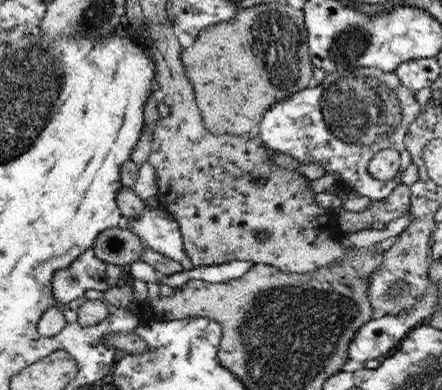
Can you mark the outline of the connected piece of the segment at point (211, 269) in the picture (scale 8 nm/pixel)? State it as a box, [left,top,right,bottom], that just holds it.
[155,261,255,288]

